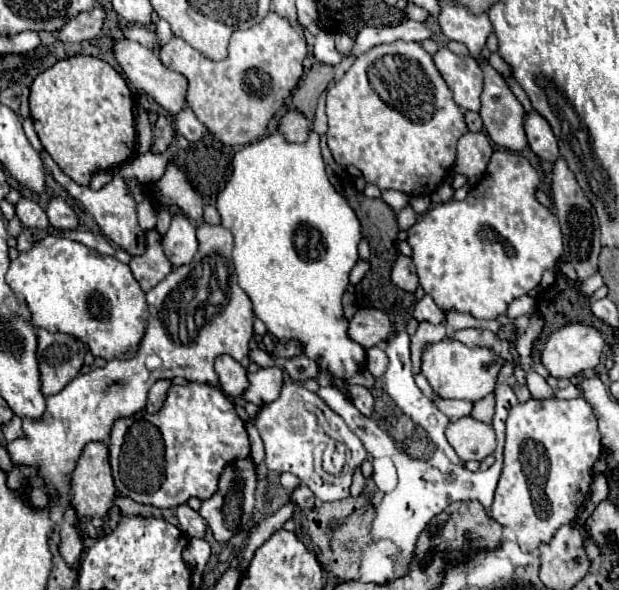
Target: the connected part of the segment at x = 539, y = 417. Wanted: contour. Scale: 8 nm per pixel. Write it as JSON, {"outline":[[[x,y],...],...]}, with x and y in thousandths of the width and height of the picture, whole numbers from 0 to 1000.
{"outline":[[[856,676],[824,693],[817,710],[814,798],[808,805],[795,876],[830,903],[843,934],[885,920],[905,890],[931,880],[934,859],[950,842],[956,795],[969,771],[969,734],[956,686],[940,676]]]}

